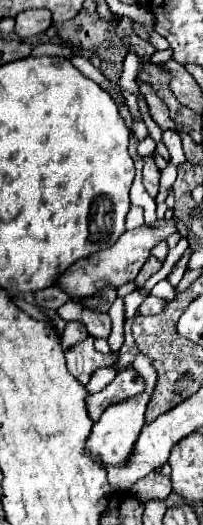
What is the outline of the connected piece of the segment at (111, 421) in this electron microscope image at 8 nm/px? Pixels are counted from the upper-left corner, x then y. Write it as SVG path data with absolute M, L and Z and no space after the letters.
M137 353L135 361L133 361L133 369L137 371L143 379L145 379L145 391L141 395L135 395L123 403L115 403L109 405L101 419L93 425L93 433L89 437L89 441L85 443L85 449L89 449L89 457L93 457L95 461L99 461L105 467L121 467L127 465L129 455L133 455L133 445L137 443L137 437L145 425L145 409L149 403L149 397L155 389L155 381L157 381L157 371L153 369L153 363L149 361L149 357L145 357L145 353Z

